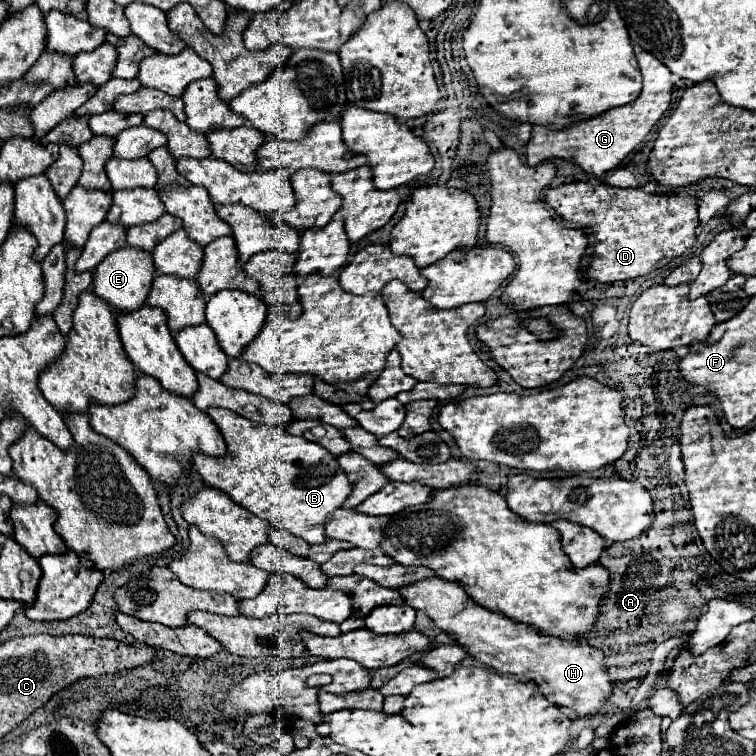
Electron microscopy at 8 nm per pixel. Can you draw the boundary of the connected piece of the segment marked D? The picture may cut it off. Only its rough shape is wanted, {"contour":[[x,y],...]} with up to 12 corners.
{"contour":[[569,182],[545,202],[589,234],[587,276],[629,280],[693,246],[695,196]]}

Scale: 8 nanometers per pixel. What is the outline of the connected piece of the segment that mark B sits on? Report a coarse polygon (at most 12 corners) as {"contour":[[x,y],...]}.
{"contour":[[211,408],[203,480],[309,544],[353,490],[337,458]]}

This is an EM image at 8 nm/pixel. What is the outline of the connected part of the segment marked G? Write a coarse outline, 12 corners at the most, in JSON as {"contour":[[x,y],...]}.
{"contour":[[641,48],[629,106],[563,130],[535,124],[531,166],[555,156],[603,176],[671,104],[671,72]]}

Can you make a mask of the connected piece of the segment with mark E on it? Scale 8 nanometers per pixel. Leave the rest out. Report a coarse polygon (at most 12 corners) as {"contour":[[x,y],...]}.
{"contour":[[121,248],[93,272],[93,294],[119,314],[143,306],[151,252]]}

